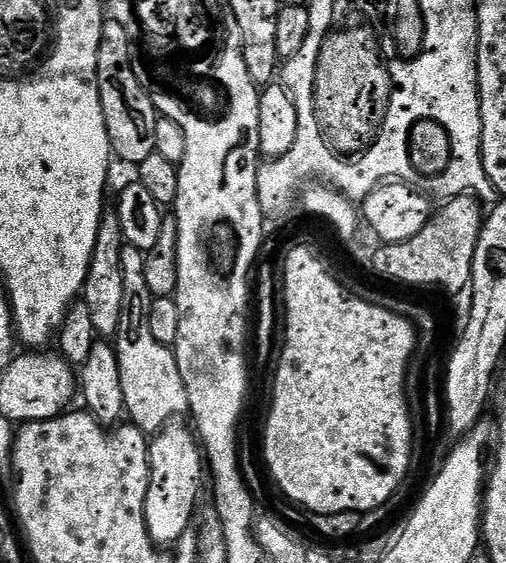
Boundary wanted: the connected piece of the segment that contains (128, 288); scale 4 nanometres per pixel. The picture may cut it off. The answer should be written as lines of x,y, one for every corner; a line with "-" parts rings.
125,246
122,253
122,313
121,325
114,336
118,365
122,369
122,393
126,396
124,406
131,426
152,437
169,423
187,416
188,393
178,371
176,352
164,347
150,333
150,305
153,297
146,285
145,252
136,247

